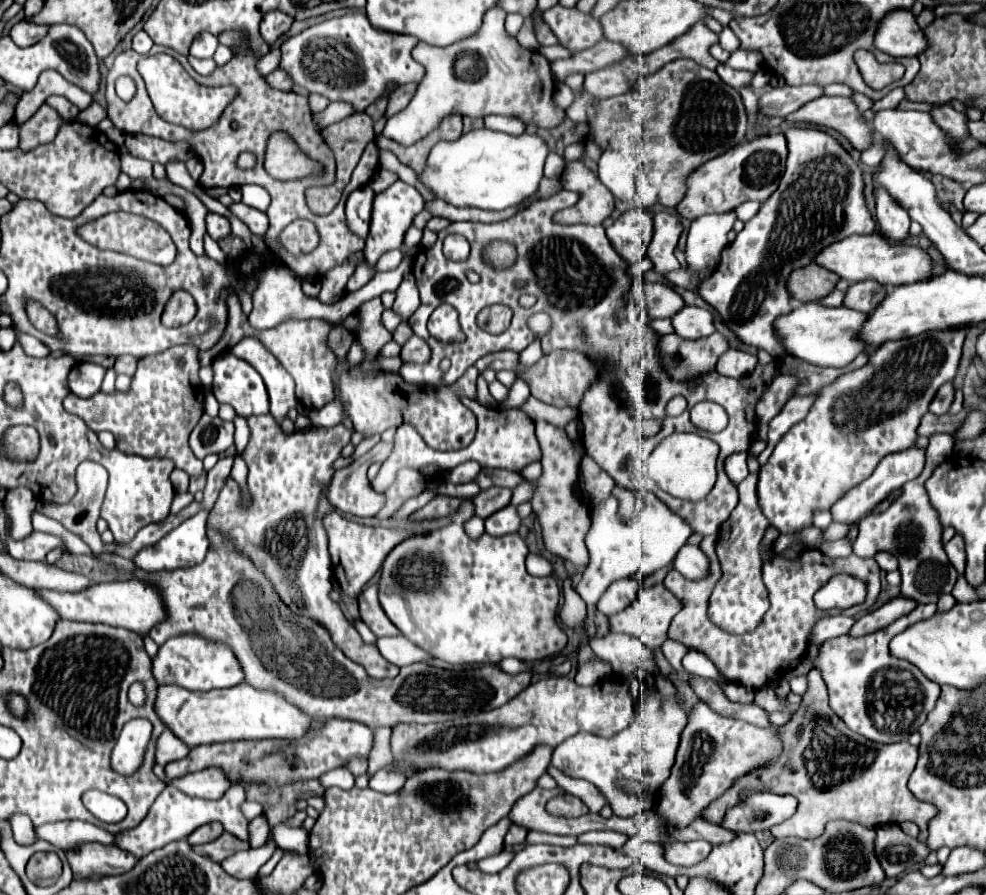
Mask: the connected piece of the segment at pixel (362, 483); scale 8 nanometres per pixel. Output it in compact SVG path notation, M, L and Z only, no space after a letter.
M379 442L365 456L353 460L347 468L335 470L327 488L331 506L335 506L339 512L355 516L375 516L381 510L385 498L371 488L367 480L367 468L373 462L385 460L391 452L391 446L393 444Z

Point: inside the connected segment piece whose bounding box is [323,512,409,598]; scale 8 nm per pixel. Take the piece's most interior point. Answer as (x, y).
(357, 551)

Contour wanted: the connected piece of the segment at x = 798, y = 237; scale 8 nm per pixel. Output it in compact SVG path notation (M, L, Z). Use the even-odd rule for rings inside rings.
M789 128L783 134L789 144L789 158L779 188L767 202L761 204L757 216L745 224L745 228L737 234L733 244L729 244L723 250L719 266L699 288L699 296L719 312L723 324L743 344L753 346L757 350L767 350L773 358L781 358L785 354L781 342L773 332L773 320L779 314L787 314L793 310L791 296L785 288L787 276L795 268L811 264L813 258L825 246L851 234L871 234L875 230L875 222L863 198L863 170L859 164L853 162L847 150L837 140L833 140L825 132L819 132L817 128Z

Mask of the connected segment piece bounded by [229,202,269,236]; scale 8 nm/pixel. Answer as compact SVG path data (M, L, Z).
M233 202L229 206L229 212L233 216L237 216L241 222L245 222L251 228L251 232L257 234L257 236L263 236L267 232L267 228L269 228L267 214L261 212L261 210L255 210L251 206L245 206L243 202Z

